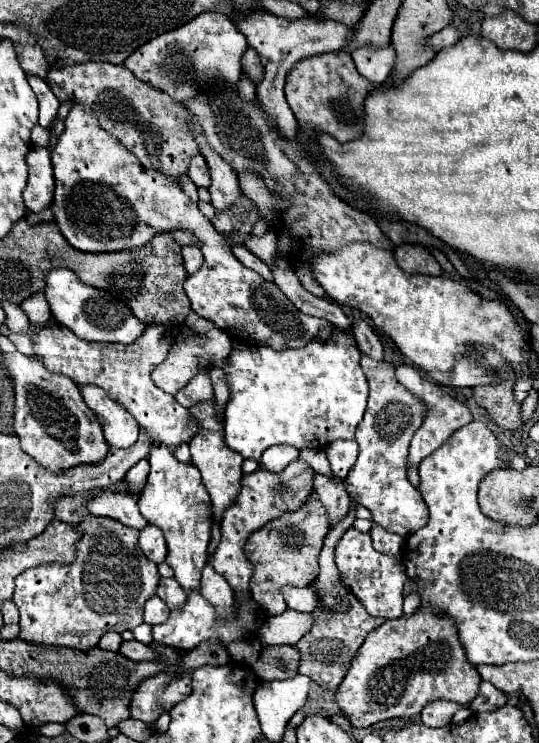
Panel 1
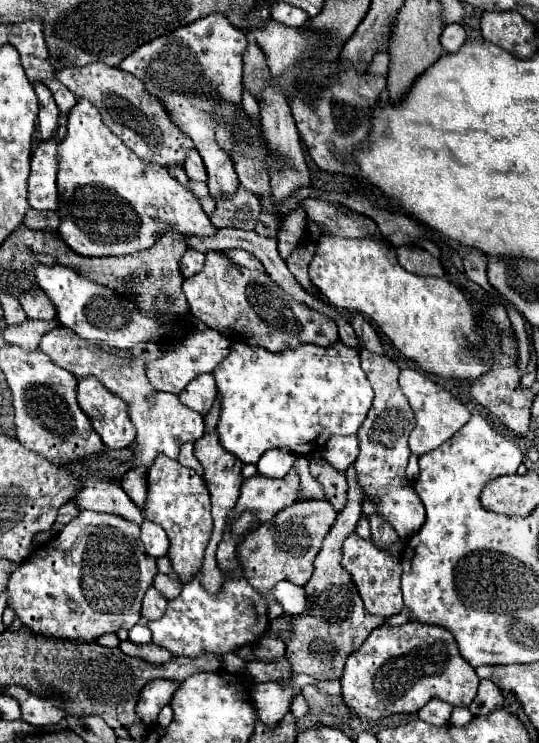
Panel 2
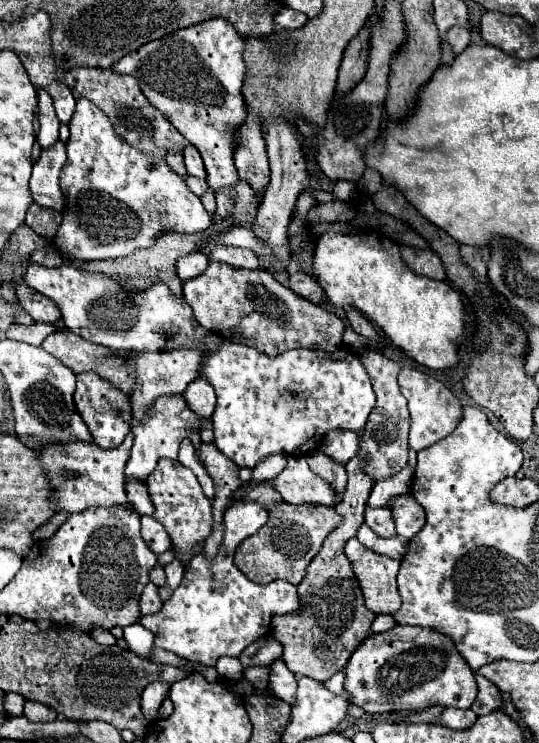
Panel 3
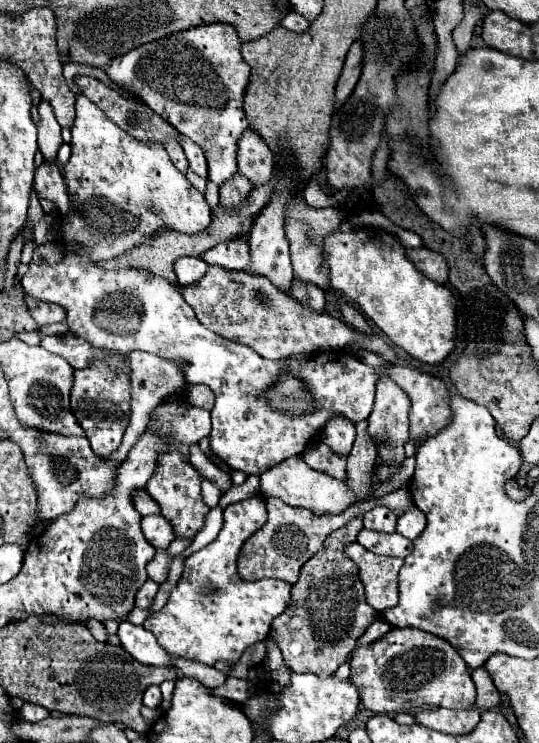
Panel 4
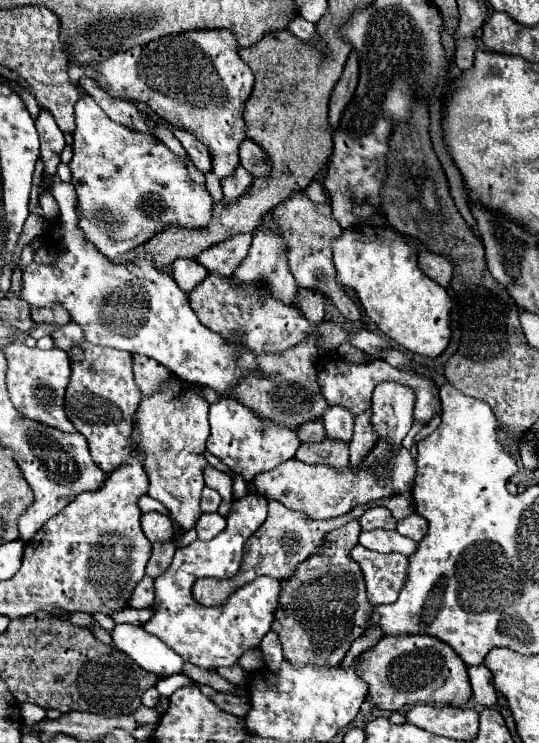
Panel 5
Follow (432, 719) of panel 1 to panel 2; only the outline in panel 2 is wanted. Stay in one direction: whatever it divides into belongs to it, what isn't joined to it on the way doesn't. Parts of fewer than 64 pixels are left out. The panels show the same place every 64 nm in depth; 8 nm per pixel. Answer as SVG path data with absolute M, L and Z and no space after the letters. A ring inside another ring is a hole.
M430 700L420 712L418 712L418 718L424 720L424 722L430 724L446 724L448 722L448 716L452 712L452 706L442 702L442 700Z

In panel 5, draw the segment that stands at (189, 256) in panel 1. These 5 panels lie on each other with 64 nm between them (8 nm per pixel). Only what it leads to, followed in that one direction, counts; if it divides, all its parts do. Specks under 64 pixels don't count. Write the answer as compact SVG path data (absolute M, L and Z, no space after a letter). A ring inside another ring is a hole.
M180 258L172 264L172 276L180 286L180 290L190 294L208 276L208 272L200 264L196 264L196 260Z

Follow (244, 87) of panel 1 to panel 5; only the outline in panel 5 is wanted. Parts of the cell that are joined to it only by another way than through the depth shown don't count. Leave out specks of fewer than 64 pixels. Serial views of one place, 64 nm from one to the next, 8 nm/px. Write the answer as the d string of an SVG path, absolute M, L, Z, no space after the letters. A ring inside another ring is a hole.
M244 140L240 144L240 164L252 174L252 176L266 176L268 164L264 162L266 154L260 146L256 146L252 140Z

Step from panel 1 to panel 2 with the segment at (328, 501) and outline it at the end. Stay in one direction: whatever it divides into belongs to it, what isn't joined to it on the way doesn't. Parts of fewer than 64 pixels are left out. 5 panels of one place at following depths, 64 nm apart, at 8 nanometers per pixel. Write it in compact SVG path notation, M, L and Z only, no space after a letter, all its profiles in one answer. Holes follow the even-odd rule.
M324 458L310 460L310 472L312 472L312 476L316 476L316 480L320 480L320 484L324 484L330 504L336 510L344 508L344 500L346 500L346 492L348 492L346 474L332 468Z

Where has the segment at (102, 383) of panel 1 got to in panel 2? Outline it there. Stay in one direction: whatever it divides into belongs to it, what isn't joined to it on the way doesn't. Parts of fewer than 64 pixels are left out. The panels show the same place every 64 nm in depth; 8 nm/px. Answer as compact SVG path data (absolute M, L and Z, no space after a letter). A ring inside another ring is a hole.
M58 326L42 336L40 350L46 352L54 364L72 372L76 378L84 378L88 374L96 376L108 390L118 394L128 404L130 420L136 428L134 460L130 466L132 470L136 468L150 470L158 454L178 458L180 446L184 442L196 442L204 434L204 420L198 412L192 412L188 406L184 406L176 394L152 392L152 386L144 376L144 364L148 360L154 360L156 356L162 356L166 350L164 344L142 344L140 348L116 350L106 344L90 344L82 340L76 332Z

